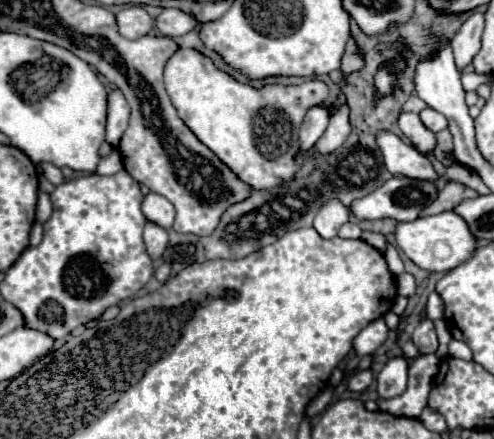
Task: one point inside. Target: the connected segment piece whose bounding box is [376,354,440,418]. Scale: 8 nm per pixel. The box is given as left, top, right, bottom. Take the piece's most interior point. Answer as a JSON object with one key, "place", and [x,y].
{"place":[411,403]}

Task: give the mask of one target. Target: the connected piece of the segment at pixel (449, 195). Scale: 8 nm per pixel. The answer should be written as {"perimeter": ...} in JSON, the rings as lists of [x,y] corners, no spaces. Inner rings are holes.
{"perimeter":[[[446,182],[446,186],[440,190],[438,200],[432,202],[426,210],[422,210],[420,216],[428,216],[428,214],[440,214],[444,210],[452,210],[458,202],[466,200],[466,198],[476,198],[478,192],[460,184],[460,182]]]}

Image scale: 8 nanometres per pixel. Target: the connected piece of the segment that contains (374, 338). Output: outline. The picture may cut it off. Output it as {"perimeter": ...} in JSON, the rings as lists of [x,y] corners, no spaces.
{"perimeter":[[[384,318],[374,320],[370,326],[366,326],[366,328],[354,338],[356,355],[347,363],[346,368],[349,370],[356,368],[361,358],[366,356],[366,354],[372,354],[386,338],[388,338],[388,328],[386,328]]]}

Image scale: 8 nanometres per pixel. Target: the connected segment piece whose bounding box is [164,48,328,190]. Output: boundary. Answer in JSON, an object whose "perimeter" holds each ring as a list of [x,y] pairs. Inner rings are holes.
{"perimeter":[[[180,48],[166,64],[164,70],[164,84],[170,94],[170,100],[174,108],[178,110],[184,124],[194,132],[194,136],[208,146],[244,184],[248,184],[252,190],[266,190],[282,184],[284,180],[290,180],[294,172],[302,166],[304,156],[296,156],[298,152],[298,130],[306,116],[306,112],[322,104],[328,96],[328,86],[320,80],[310,80],[300,86],[266,86],[262,90],[256,90],[246,84],[238,84],[234,78],[230,78],[226,72],[218,70],[210,58],[196,50]]]}

